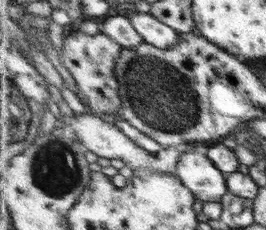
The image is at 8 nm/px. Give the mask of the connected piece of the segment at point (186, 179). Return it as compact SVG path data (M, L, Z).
M194 146L184 149L177 175L203 202L221 202L223 196L231 191L226 173L212 161L211 156L197 153Z

